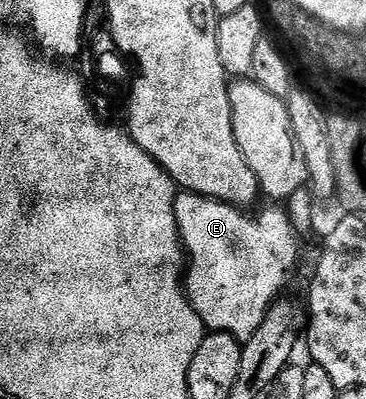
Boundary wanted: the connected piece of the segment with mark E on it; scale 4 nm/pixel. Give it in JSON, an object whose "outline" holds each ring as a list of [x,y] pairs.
{"outline":[[[181,193],[173,200],[175,205],[175,217],[177,218],[177,228],[181,234],[181,246],[184,254],[187,256],[187,266],[183,271],[183,286],[185,294],[189,297],[189,304],[199,313],[199,317],[206,325],[210,332],[222,331],[231,337],[246,341],[249,339],[259,325],[263,324],[264,318],[267,317],[269,307],[279,299],[280,292],[289,283],[289,274],[297,267],[297,240],[299,235],[294,230],[293,223],[284,210],[276,211],[275,208],[269,207],[266,211],[261,211],[258,215],[244,215],[240,206],[224,202],[200,193]]]}

